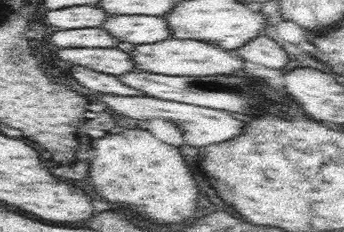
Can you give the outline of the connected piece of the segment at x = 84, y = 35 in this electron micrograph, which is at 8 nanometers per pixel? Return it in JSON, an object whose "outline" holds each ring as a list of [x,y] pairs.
{"outline":[[[70,28],[59,30],[50,36],[50,42],[58,48],[112,48],[118,44],[104,28]]]}

